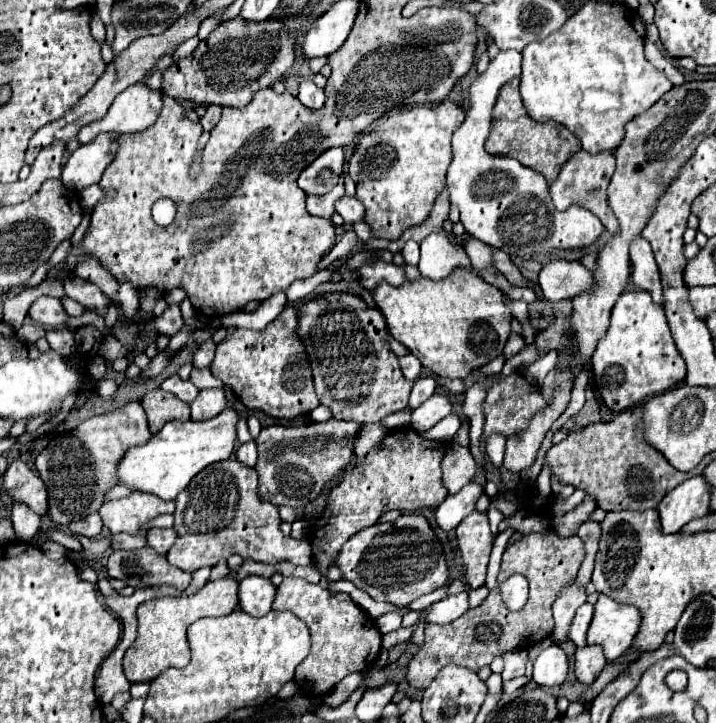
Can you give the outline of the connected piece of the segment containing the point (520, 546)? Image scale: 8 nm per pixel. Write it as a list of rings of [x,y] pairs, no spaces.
[[[547,532],[547,534],[529,534],[529,536],[523,536],[521,540],[509,544],[507,550],[505,550],[505,554],[503,554],[503,562],[501,562],[501,570],[499,570],[499,580],[507,580],[509,576],[513,576],[517,572],[523,574],[529,580],[529,600],[527,600],[525,608],[519,610],[519,612],[511,612],[503,604],[501,594],[497,590],[491,590],[489,596],[487,596],[487,600],[481,606],[469,608],[455,622],[445,624],[445,626],[427,624],[425,626],[425,644],[419,648],[419,652],[413,656],[413,660],[407,666],[407,682],[413,688],[427,688],[449,662],[459,664],[459,666],[465,666],[465,668],[471,668],[471,670],[479,670],[483,666],[489,666],[495,656],[501,656],[501,654],[509,652],[511,648],[531,648],[535,642],[547,638],[553,632],[551,604],[555,602],[557,592],[567,582],[571,582],[577,576],[577,570],[581,566],[581,560],[583,560],[583,542],[579,540],[579,536],[557,538],[551,532]]]

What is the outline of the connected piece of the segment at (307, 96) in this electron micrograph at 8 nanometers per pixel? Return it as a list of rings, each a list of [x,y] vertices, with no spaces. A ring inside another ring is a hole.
[[[303,80],[299,86],[299,96],[303,106],[311,108],[311,110],[319,110],[325,104],[325,94],[323,88],[317,88],[311,80]]]

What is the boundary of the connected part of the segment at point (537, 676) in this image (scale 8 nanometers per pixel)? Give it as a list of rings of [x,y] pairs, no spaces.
[[[555,644],[545,648],[533,664],[533,680],[543,688],[561,686],[567,678],[567,672],[569,672],[567,656]]]

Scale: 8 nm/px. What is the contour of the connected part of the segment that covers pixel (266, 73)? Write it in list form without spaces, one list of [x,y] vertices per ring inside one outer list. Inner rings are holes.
[[[239,18],[223,22],[203,42],[203,62],[183,58],[167,68],[163,76],[163,94],[203,106],[245,106],[255,92],[277,82],[293,66],[293,44],[297,38],[293,26],[295,24],[285,18],[265,20],[263,24],[247,24]]]

